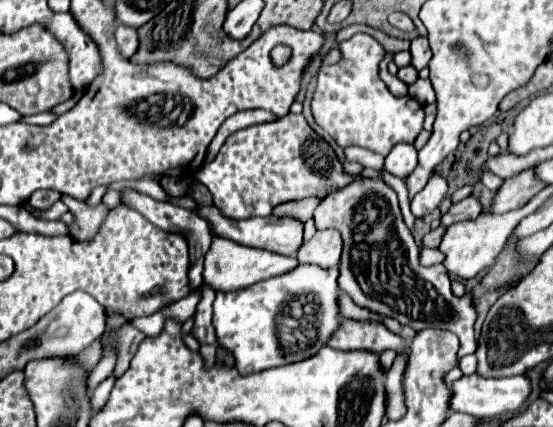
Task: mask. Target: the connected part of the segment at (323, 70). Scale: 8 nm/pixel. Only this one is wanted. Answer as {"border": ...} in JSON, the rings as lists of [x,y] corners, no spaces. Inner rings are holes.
{"border":[[[355,34],[341,42],[341,60],[333,66],[321,66],[311,110],[315,122],[341,146],[361,146],[387,156],[399,142],[415,142],[423,130],[423,106],[411,96],[393,96],[379,76],[379,64],[385,48],[369,34]]]}

